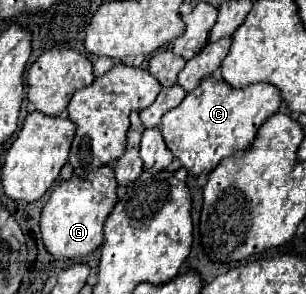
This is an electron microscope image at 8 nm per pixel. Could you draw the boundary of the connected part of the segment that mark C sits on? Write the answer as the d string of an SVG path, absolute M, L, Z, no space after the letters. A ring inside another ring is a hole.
M211 74L205 76L201 80L201 84L189 92L183 102L169 110L165 116L163 116L163 122L161 122L161 132L163 132L163 138L167 142L167 146L171 148L173 156L181 160L181 164L191 172L191 174L201 174L201 172L211 172L223 158L231 156L233 152L237 150L245 150L251 140L255 138L257 134L257 128L271 116L279 110L281 106L281 90L273 88L273 84L249 84L247 88L229 88L229 84L225 84L225 80L215 80Z

